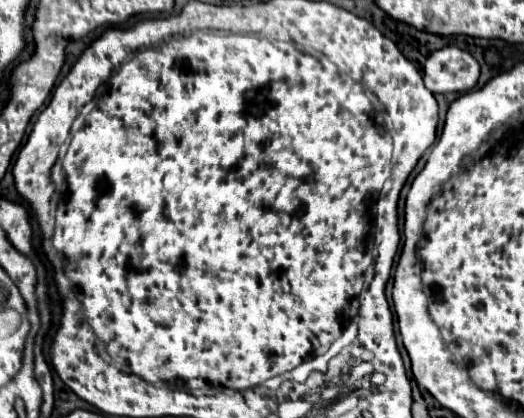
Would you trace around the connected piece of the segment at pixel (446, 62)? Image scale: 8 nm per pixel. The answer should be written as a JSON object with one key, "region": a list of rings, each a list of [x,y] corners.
{"region":[[[442,47],[424,63],[424,85],[432,93],[466,93],[480,77],[478,61],[458,47]]]}

